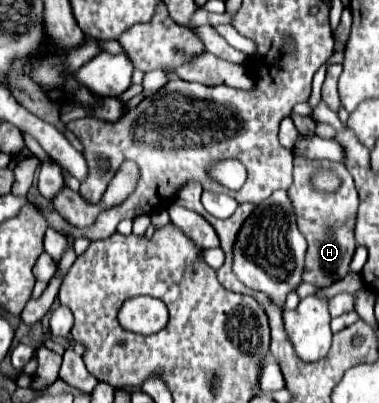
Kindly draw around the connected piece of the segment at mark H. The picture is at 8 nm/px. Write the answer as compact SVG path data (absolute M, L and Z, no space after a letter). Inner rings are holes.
M295 154L293 162L295 162L295 182L289 188L289 200L293 204L299 232L305 236L309 244L305 254L305 266L303 266L303 282L325 288L343 280L349 274L349 264L357 250L357 242L355 242L355 218L357 218L357 204L359 204L357 190L345 164L331 162L331 160L311 160L299 154ZM321 164L327 164L327 168L333 168L341 174L341 180L343 180L341 192L317 194L309 186L309 176L313 174L313 170L321 168Z

